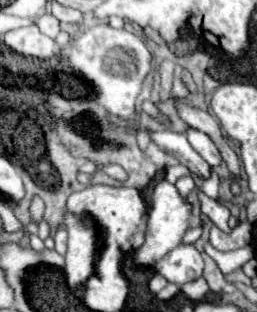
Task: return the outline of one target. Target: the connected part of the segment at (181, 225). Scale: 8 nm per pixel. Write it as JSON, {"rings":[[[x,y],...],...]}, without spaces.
{"rings":[[[160,180],[152,190],[152,206],[148,210],[148,230],[146,230],[146,242],[138,252],[134,252],[136,264],[142,266],[154,266],[160,258],[164,258],[172,248],[176,248],[182,242],[184,232],[190,226],[192,218],[192,204],[180,196],[174,184],[168,180]]]}

